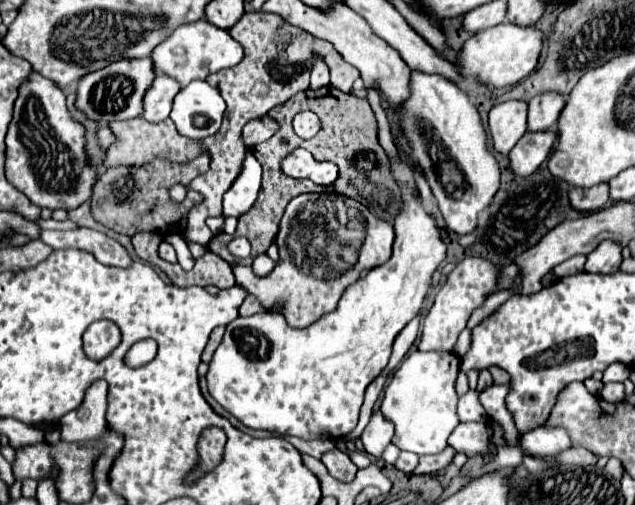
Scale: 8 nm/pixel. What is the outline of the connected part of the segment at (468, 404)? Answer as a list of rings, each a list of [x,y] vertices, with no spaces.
[[[469,390],[467,394],[463,394],[459,398],[459,420],[461,422],[477,422],[477,420],[485,420],[485,410],[479,402],[479,392],[477,390]]]

